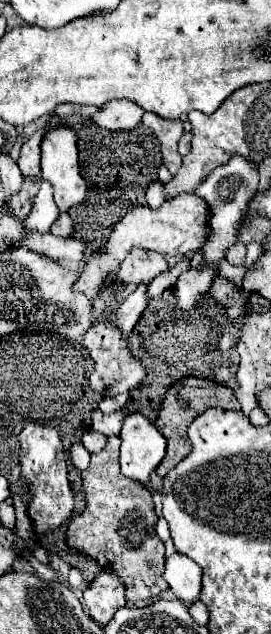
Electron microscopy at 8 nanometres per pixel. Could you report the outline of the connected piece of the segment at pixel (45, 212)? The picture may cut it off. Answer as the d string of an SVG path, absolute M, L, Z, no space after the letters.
M43 182L39 194L33 200L33 208L31 208L29 216L23 222L23 230L27 234L31 234L31 232L47 234L51 230L51 224L57 218L59 218L59 208L55 206L55 202L51 198L51 184Z

